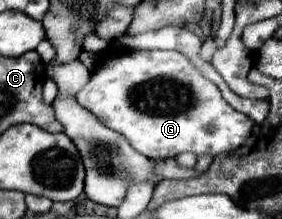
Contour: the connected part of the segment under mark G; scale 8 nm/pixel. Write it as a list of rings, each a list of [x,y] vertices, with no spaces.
[[[117,51],[91,73],[87,85],[77,93],[77,101],[81,107],[89,109],[105,125],[109,125],[109,129],[125,135],[139,153],[151,159],[177,157],[183,151],[193,151],[197,157],[205,153],[229,153],[239,149],[255,127],[255,121],[239,111],[233,111],[221,97],[217,85],[205,79],[189,57],[179,51]]]

